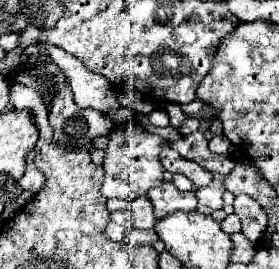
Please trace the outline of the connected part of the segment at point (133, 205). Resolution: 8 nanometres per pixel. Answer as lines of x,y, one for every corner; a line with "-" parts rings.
137,197
129,203
129,209
133,213
133,227
135,229
153,229
155,217
151,209
151,201
147,197

